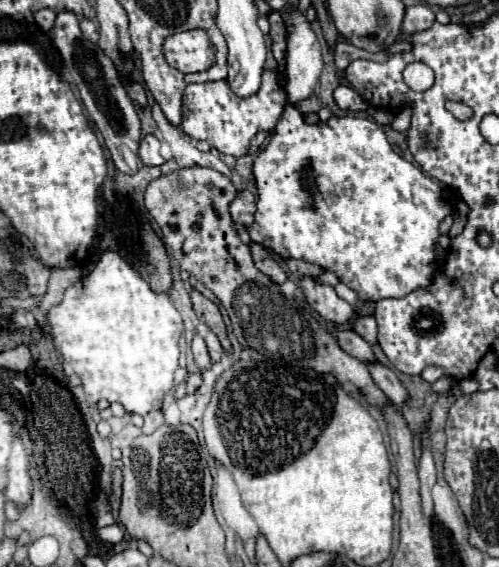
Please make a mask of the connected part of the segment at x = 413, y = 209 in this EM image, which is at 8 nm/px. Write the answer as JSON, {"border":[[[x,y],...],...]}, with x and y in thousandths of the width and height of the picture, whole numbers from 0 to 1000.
{"border":[[[573,183],[569,201],[561,208],[561,215],[553,219],[553,236],[545,240],[541,254],[533,257],[533,265],[521,268],[521,275],[509,286],[509,317],[513,317],[513,342],[517,342],[517,370],[513,370],[513,388],[505,395],[505,402],[497,406],[505,427],[525,430],[529,437],[537,437],[541,444],[549,444],[557,455],[577,459],[577,455],[593,455],[593,459],[609,459],[609,462],[625,462],[645,469],[649,476],[669,480],[681,497],[689,497],[693,504],[701,504],[705,511],[713,511],[713,519],[721,522],[721,529],[766,529],[766,526],[806,526],[830,511],[854,508],[866,494],[870,494],[870,437],[878,430],[882,420],[882,392],[894,384],[894,377],[902,377],[898,360],[890,360],[894,342],[890,342],[890,328],[850,307],[842,296],[826,293],[822,286],[814,286],[810,279],[802,279],[798,272],[786,268],[770,233],[758,226],[754,215],[745,215],[741,208],[713,208],[713,205],[665,205],[657,215],[637,215],[637,219],[613,219],[601,205],[601,198],[593,194],[593,187]]]}

